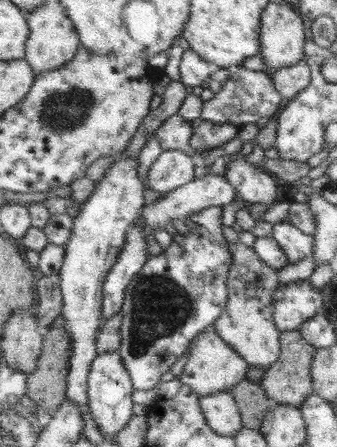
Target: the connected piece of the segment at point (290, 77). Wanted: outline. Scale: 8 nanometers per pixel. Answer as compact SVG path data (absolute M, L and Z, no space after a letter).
M303 58L293 67L282 67L271 73L277 90L284 99L291 101L311 83L311 70L307 60Z

